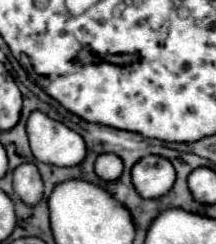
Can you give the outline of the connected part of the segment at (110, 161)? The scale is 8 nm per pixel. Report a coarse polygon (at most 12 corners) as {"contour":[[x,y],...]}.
{"contour":[[117,154],[97,156],[95,174],[103,180],[117,180],[123,162]]}

